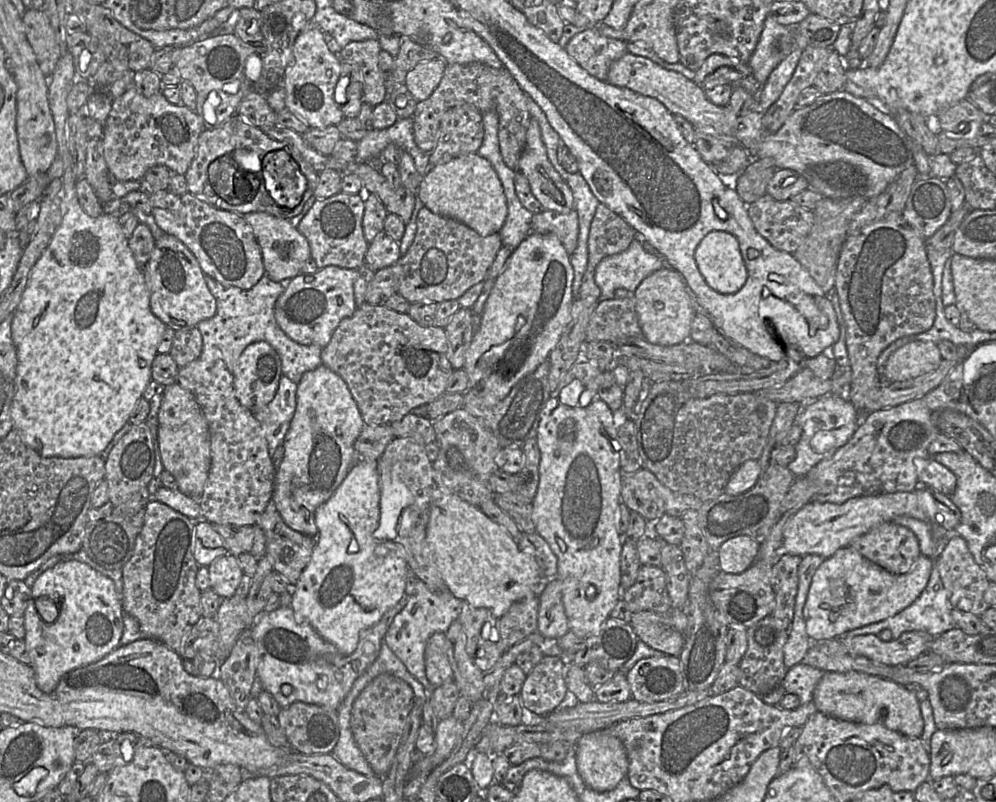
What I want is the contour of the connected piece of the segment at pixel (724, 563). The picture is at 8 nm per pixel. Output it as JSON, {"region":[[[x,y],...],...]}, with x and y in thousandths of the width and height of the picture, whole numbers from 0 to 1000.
{"region":[[[743,667],[727,676],[722,685],[723,708],[732,716],[744,716],[761,697],[763,678]]]}

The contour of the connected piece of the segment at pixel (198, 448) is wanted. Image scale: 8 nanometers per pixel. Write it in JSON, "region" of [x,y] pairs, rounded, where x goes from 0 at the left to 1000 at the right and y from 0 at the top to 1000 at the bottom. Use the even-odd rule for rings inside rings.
{"region":[[[176,476],[166,481],[159,517],[164,582],[174,592],[182,615],[200,625],[212,582],[212,549],[204,512],[194,491]]]}

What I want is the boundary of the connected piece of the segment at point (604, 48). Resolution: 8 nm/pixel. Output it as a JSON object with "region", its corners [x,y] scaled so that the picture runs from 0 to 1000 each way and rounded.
{"region":[[[596,32],[577,42],[567,62],[592,94],[604,101],[609,100],[614,77],[631,65],[629,51],[609,46]]]}

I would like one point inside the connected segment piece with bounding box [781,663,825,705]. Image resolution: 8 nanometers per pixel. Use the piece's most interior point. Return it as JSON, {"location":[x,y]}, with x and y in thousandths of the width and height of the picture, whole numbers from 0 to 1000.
{"location":[805,847]}

